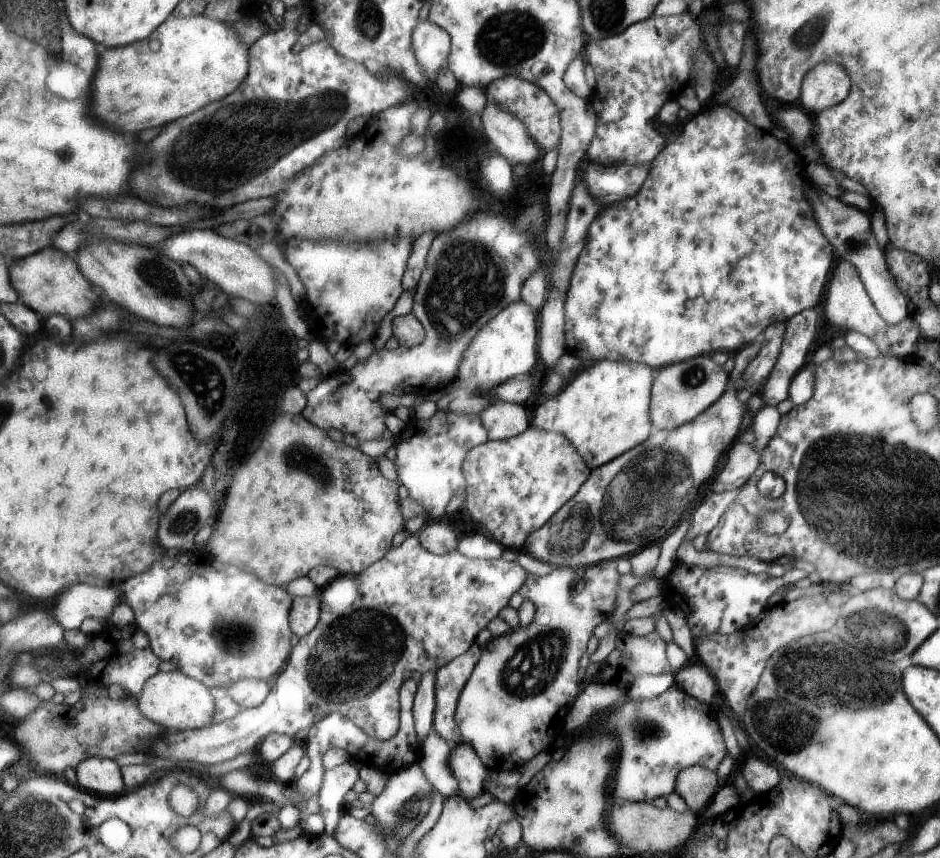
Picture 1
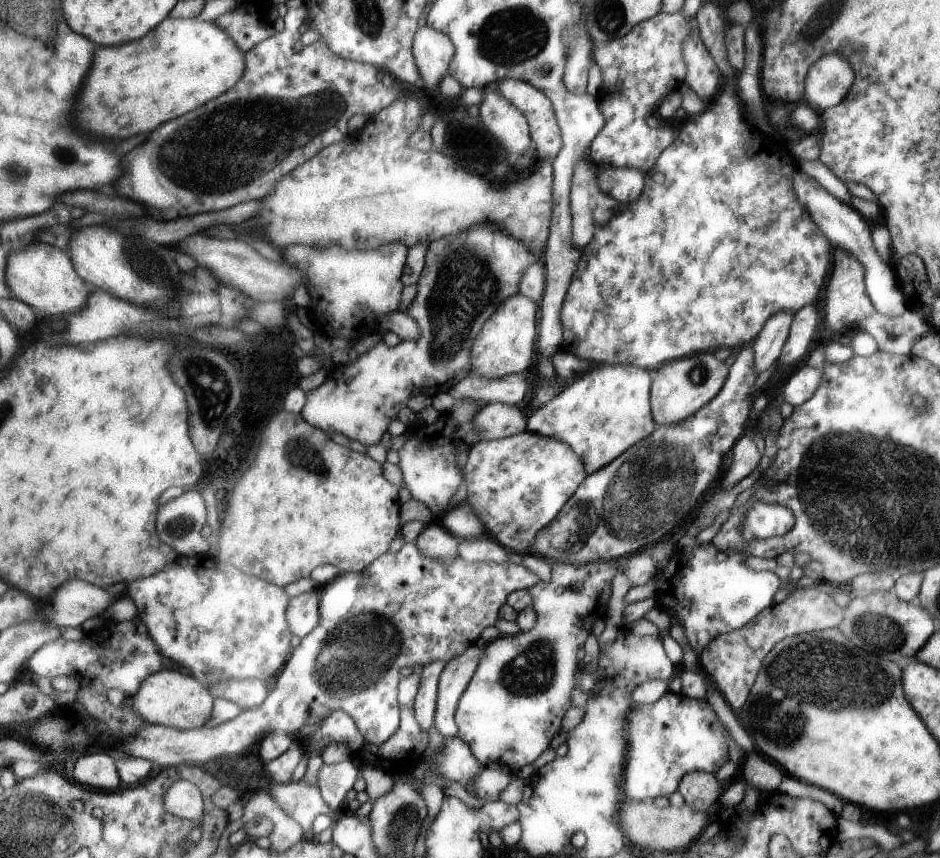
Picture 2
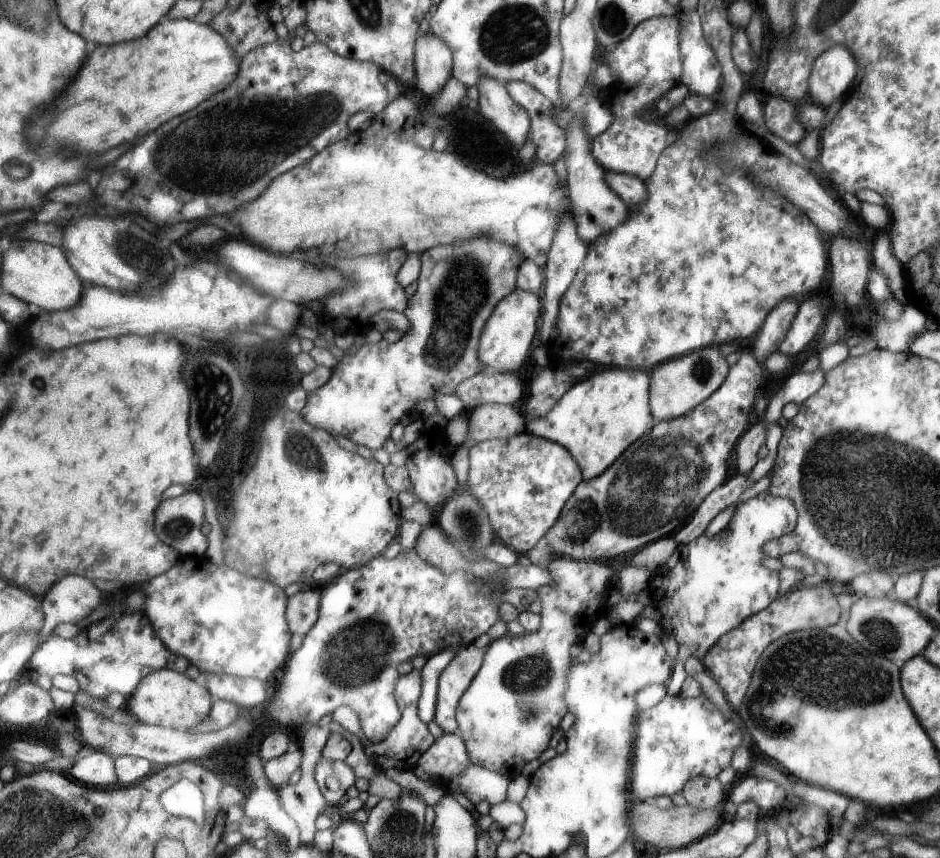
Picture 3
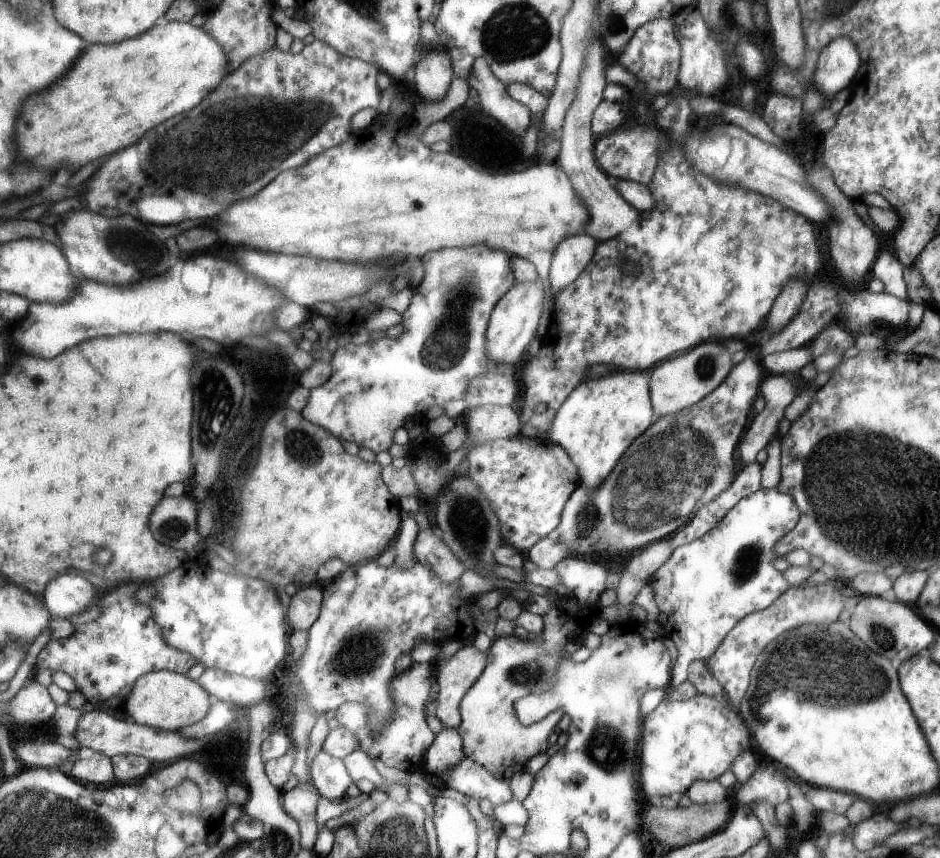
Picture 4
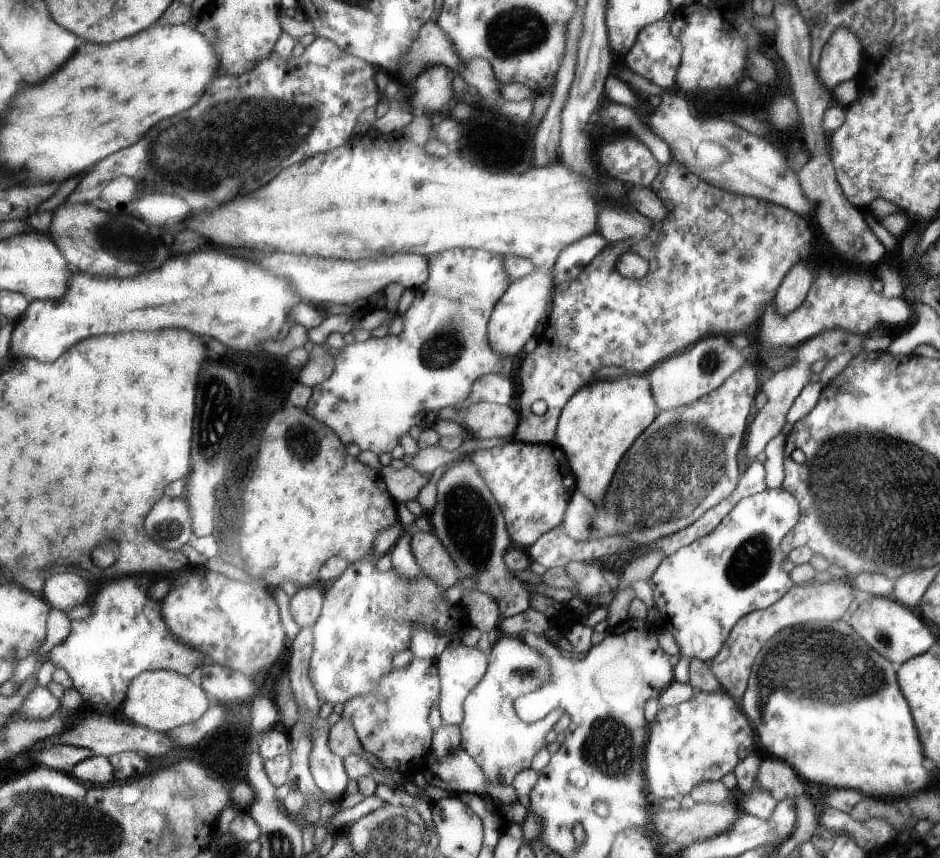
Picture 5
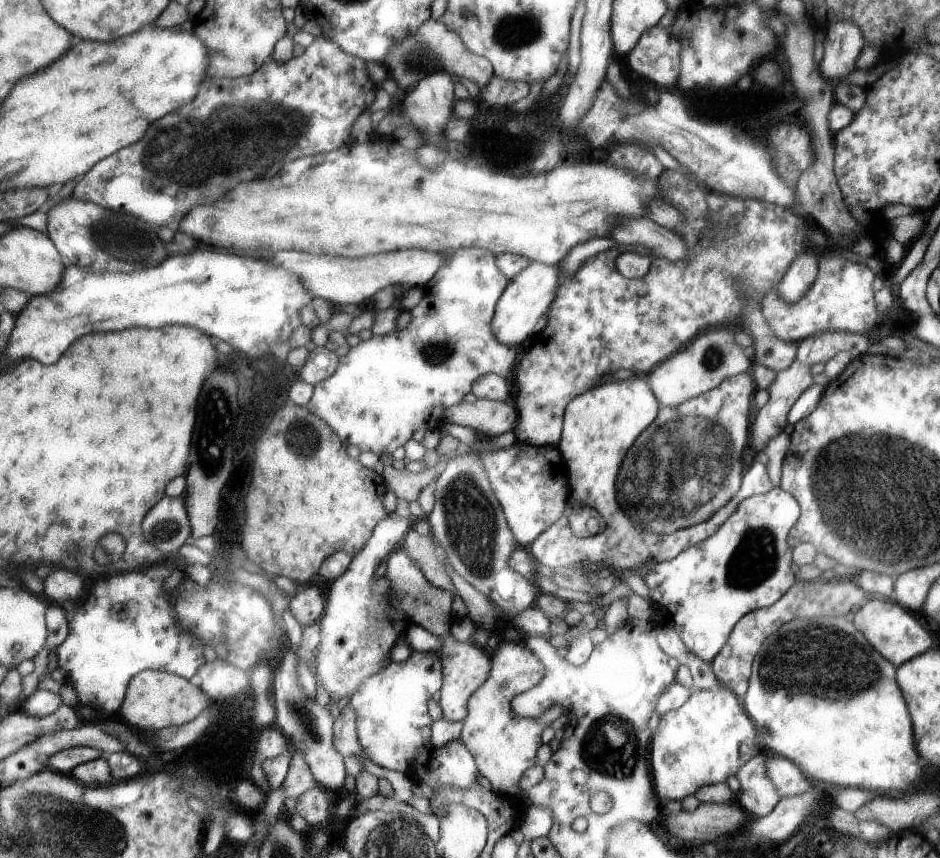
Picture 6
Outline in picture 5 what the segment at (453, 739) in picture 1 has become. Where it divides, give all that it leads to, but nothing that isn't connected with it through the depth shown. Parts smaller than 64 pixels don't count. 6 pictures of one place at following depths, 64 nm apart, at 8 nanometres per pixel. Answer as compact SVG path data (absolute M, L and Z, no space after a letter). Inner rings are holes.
M462 643L450 647L447 645L435 658L438 665L438 679L441 681L441 692L436 700L441 720L446 725L459 726L463 718L462 702L470 690L481 680L487 670L487 653L479 652L476 647L467 647Z

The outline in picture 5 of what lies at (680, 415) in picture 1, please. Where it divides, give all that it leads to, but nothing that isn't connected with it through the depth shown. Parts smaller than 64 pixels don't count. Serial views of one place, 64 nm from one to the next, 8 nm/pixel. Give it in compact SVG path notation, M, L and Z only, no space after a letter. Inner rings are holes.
M717 334L717 336L707 336L703 340L697 340L683 354L671 356L671 360L663 360L663 364L657 364L647 374L650 376L651 396L654 397L658 410L668 411L681 407L709 394L739 367L745 365L745 358L739 354L739 351L727 342L725 336Z

